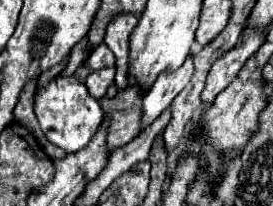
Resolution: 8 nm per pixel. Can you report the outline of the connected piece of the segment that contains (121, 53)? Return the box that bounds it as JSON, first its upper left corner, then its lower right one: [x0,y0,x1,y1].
[105,16,137,92]

